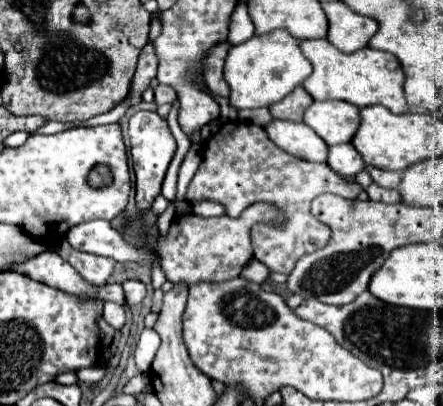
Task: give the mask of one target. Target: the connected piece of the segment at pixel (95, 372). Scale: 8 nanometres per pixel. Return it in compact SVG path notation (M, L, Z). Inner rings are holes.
M92 367L92 369L80 371L80 373L78 373L78 381L80 381L80 383L90 383L90 385L94 385L94 383L100 383L100 381L104 379L104 375L106 375L106 369L104 369L104 367Z

